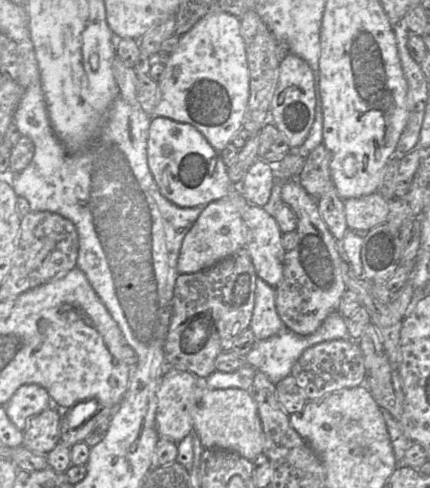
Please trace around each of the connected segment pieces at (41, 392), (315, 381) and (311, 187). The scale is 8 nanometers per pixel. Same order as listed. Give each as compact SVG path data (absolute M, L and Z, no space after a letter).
M38 384L20 386L5 405L10 421L24 432L29 420L53 405L45 388Z
M331 340L306 349L294 363L291 374L307 400L316 400L331 392L363 385L366 377L364 358L357 340Z
M321 143L305 158L303 169L297 177L298 183L314 198L320 197L331 184L329 161L329 151Z

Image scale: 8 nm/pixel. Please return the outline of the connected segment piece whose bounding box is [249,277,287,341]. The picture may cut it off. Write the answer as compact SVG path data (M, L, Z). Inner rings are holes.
M260 277L256 279L255 302L249 328L256 341L267 339L287 328L276 310L275 288Z

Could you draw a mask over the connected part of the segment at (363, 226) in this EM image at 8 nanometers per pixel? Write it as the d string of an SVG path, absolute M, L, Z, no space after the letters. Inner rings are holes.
M374 192L343 200L346 223L352 231L369 231L385 223L389 214L389 202Z

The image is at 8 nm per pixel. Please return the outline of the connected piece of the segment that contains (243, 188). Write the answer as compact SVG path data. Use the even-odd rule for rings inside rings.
M257 159L247 170L241 182L234 184L246 201L256 206L263 206L269 199L274 182L273 172L268 162Z

